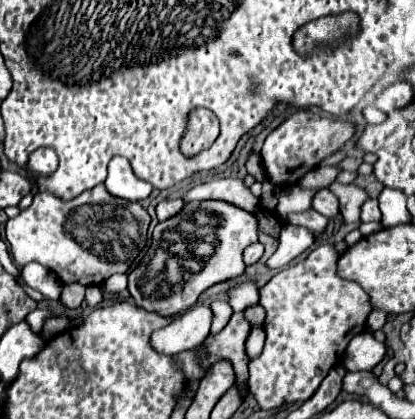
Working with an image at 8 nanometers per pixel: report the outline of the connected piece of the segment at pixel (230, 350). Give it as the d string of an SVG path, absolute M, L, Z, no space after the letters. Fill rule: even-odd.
M233 314L229 324L219 332L219 334L209 334L209 338L205 340L207 344L207 358L205 358L205 366L211 366L217 360L231 360L235 374L237 374L237 382L243 384L241 394L247 394L247 354L245 354L245 340L249 334L251 326L249 322L243 318L243 314Z

